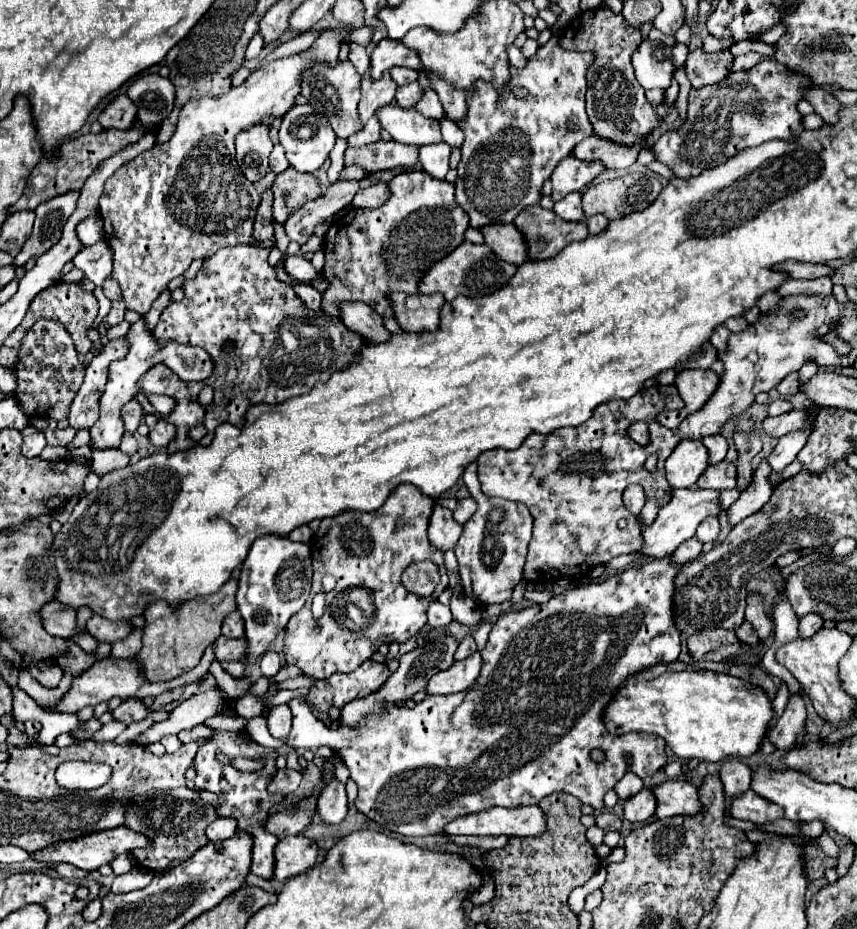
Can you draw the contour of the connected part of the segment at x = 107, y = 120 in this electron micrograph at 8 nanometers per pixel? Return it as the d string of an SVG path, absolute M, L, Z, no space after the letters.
M118 95L114 97L108 107L100 113L98 121L104 129L130 129L136 123L136 111L138 107L130 101L128 95Z

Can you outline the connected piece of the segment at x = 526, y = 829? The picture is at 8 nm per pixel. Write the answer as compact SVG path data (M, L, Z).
M492 807L482 813L456 817L446 825L448 835L508 835L532 837L546 829L546 819L540 807Z

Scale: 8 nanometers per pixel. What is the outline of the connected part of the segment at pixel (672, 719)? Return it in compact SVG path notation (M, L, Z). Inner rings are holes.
M672 661L634 673L626 685L618 687L602 719L614 735L628 731L654 733L662 737L682 761L696 757L698 761L716 763L728 757L748 757L756 753L770 727L772 715L772 701L760 687L732 675Z

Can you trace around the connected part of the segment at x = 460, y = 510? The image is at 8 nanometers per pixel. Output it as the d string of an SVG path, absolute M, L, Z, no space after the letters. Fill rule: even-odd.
M472 497L460 499L458 505L456 505L456 509L454 509L454 519L456 519L460 525L464 525L464 523L474 515L474 511L476 511L476 501L474 501Z

